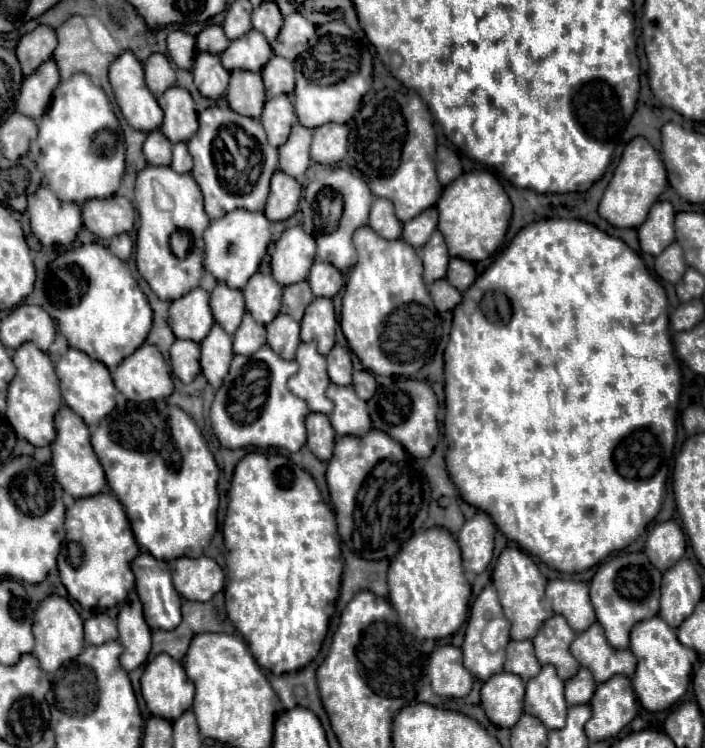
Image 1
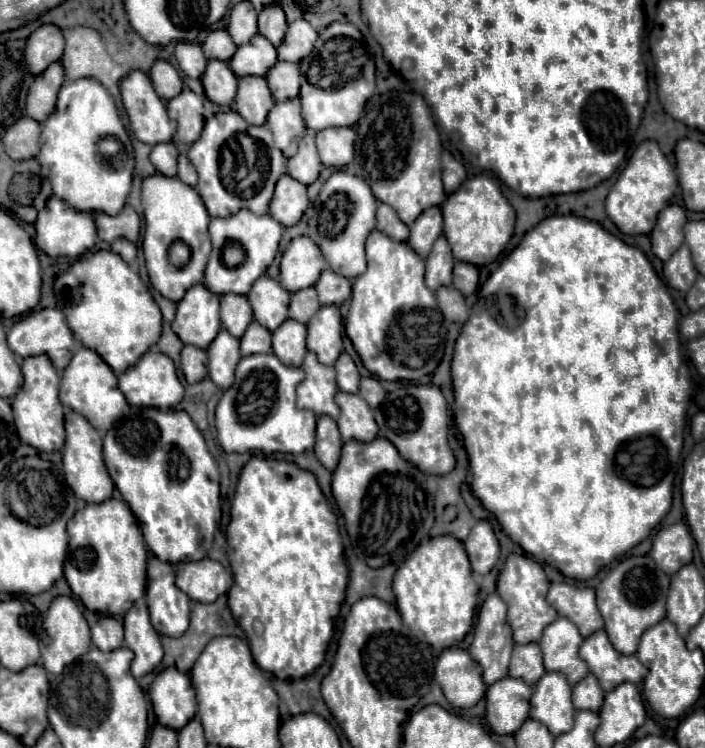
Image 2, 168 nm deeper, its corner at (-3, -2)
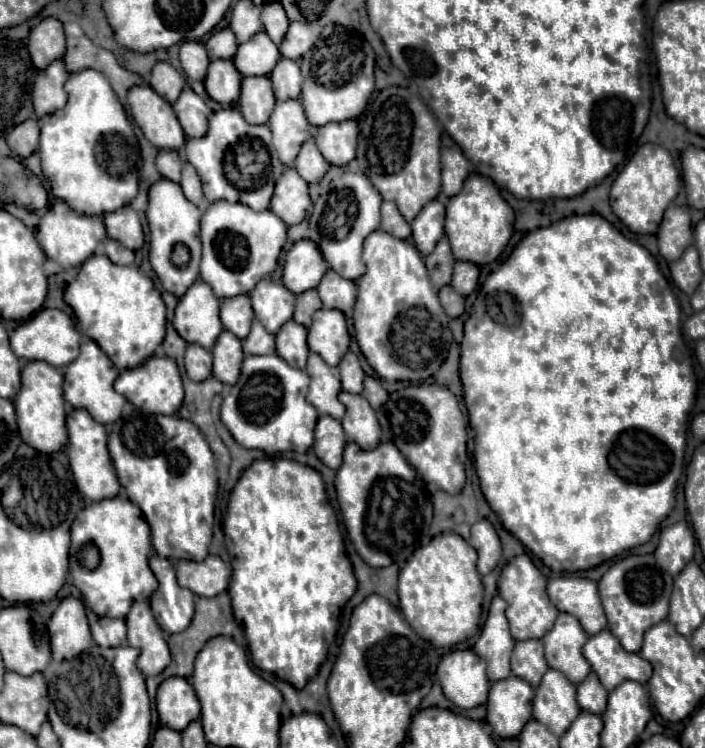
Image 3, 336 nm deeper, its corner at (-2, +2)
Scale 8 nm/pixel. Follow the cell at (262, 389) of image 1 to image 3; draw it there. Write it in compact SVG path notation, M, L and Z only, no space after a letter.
M248 355L242 363L242 375L236 385L230 387L228 395L222 401L220 417L226 429L232 433L238 445L246 449L260 449L264 453L278 453L278 451L294 451L306 453L314 445L314 427L318 421L316 409L306 403L310 377L298 369L290 367L280 355Z

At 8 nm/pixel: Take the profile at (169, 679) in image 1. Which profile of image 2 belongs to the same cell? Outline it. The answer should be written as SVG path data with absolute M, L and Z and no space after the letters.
M173 665L155 677L149 689L149 699L159 723L175 731L185 727L197 713L195 689L191 687L189 675Z

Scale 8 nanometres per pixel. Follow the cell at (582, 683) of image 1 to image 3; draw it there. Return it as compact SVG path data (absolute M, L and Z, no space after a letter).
M590 673L580 685L578 685L578 703L584 711L602 715L602 711L606 711L606 695L608 691L602 687L602 683L598 681L598 675Z

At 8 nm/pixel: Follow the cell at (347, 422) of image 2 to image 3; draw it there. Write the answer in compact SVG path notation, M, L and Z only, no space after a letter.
M342 391L338 397L346 405L346 415L342 419L342 427L344 427L346 437L350 441L358 443L364 451L378 447L382 431L380 431L376 413L366 403L366 399L362 395L346 393L346 391Z

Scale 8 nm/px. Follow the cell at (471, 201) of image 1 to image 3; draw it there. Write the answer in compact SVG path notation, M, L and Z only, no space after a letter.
M470 175L464 187L454 195L446 207L446 237L452 245L452 255L458 261L470 261L476 265L492 263L506 249L514 231L514 211L502 199L492 179L484 175Z

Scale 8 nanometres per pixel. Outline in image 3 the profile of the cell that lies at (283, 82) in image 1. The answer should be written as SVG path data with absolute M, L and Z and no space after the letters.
M280 59L270 73L270 79L274 83L274 95L278 101L286 99L298 99L300 87L302 87L302 73L300 65L292 59Z

